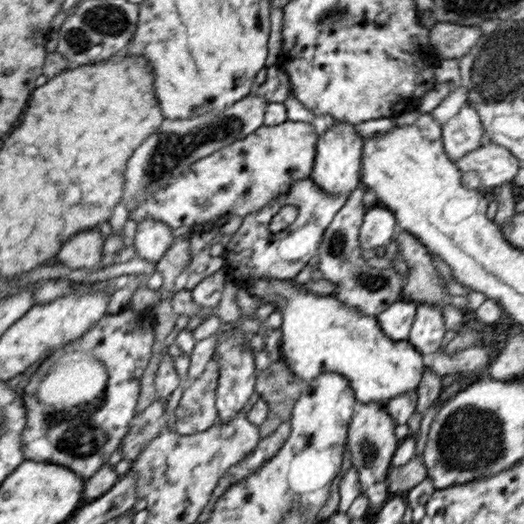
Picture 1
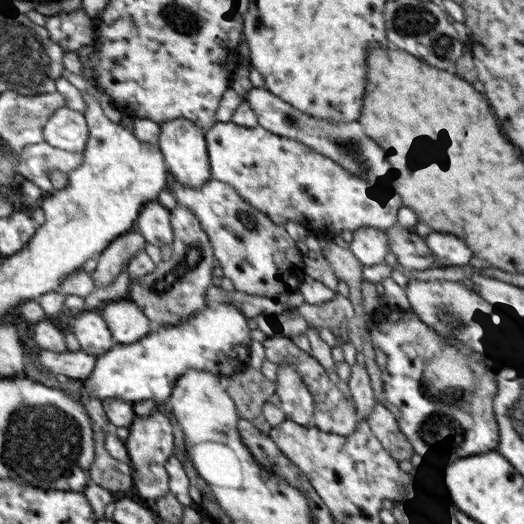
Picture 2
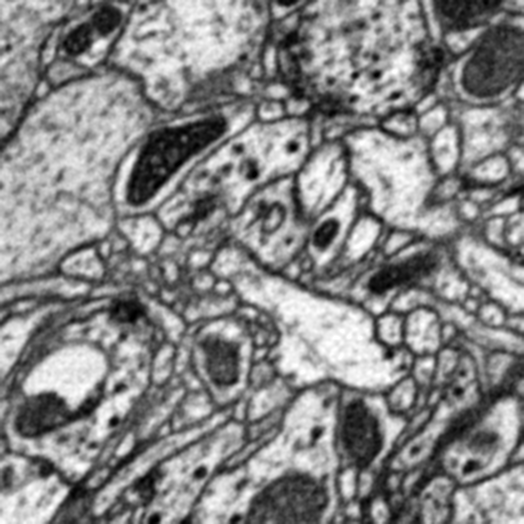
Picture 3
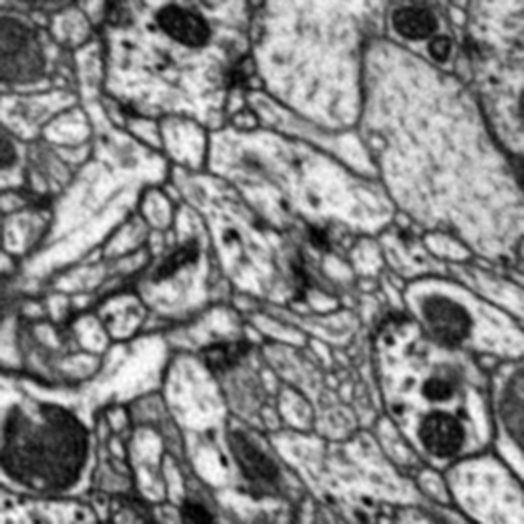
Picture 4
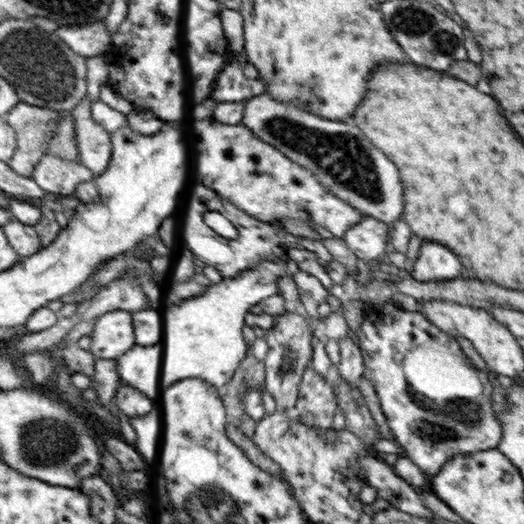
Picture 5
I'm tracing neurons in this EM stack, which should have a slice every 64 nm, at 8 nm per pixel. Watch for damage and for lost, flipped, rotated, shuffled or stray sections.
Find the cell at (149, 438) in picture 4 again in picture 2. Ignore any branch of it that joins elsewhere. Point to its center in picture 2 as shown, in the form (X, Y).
(151, 443)

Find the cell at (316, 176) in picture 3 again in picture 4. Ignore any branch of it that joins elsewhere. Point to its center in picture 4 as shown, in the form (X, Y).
(185, 140)

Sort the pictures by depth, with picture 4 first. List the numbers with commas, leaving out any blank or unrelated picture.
4, 2, 1, 5, 3

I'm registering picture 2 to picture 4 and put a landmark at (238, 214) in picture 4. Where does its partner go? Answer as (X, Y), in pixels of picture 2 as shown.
(238, 221)

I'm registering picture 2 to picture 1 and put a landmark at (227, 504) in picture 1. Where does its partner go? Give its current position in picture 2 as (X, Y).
(303, 502)

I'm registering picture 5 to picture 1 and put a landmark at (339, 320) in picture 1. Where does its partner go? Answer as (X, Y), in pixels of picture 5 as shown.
(184, 324)

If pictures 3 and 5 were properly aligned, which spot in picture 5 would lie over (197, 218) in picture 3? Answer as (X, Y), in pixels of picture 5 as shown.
(308, 222)

